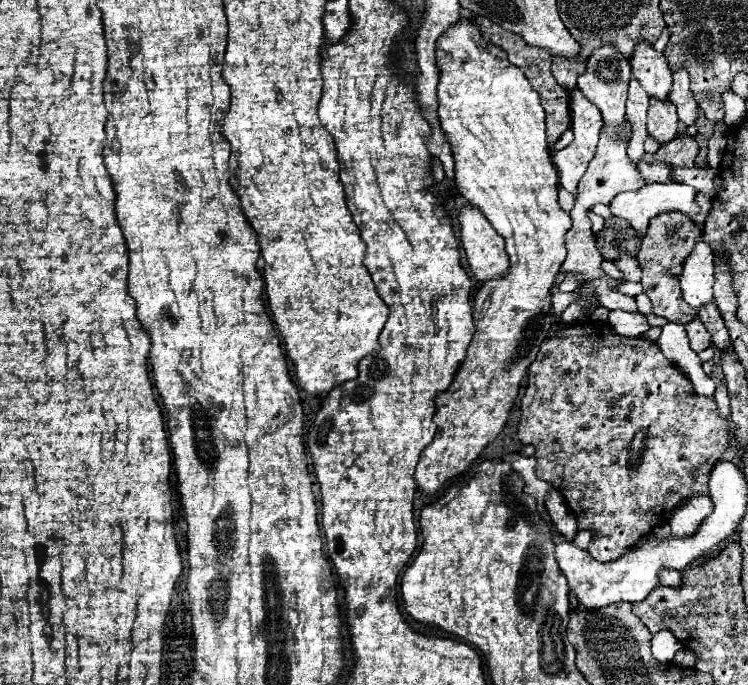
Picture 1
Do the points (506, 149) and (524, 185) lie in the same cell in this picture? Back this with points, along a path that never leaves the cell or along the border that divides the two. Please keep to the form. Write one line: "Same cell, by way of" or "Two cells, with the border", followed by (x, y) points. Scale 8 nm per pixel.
Same cell, by way of (513, 168)

